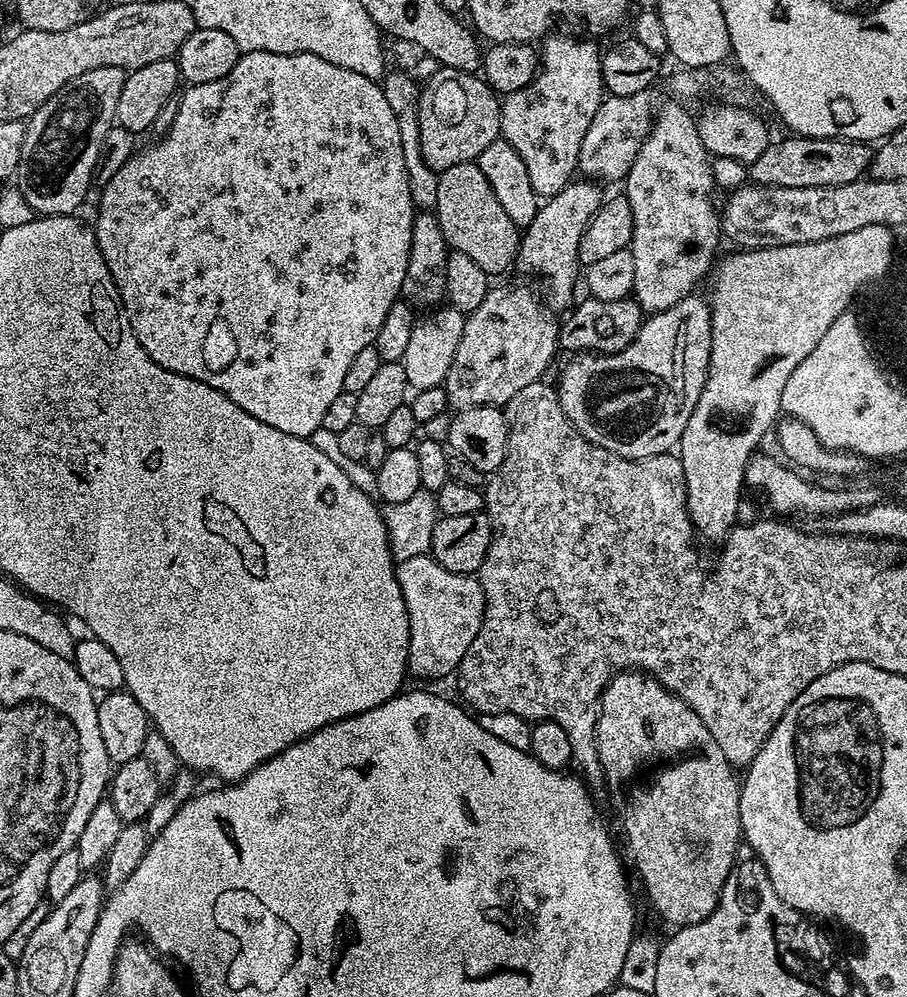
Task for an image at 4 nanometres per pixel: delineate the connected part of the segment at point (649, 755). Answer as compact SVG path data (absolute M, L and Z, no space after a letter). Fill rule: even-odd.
M629 670L619 672L606 685L600 695L600 702L596 714L596 749L600 765L604 768L604 779L607 791L617 792L620 795L620 820L624 823L624 836L628 839L628 852L636 863L636 872L644 883L644 892L652 903L652 908L671 926L683 926L702 922L718 906L718 898L722 894L722 886L730 874L732 865L738 859L742 847L742 833L740 831L740 785L741 781L735 776L734 765L722 754L722 746L714 742L710 730L694 714L694 710L685 700L678 698L668 688L653 680L651 676L639 671Z

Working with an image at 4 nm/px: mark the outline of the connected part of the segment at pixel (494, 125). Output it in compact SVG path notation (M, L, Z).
M443 66L435 70L419 89L418 129L422 158L426 166L439 174L450 166L473 163L490 142L501 139L502 100L479 75Z

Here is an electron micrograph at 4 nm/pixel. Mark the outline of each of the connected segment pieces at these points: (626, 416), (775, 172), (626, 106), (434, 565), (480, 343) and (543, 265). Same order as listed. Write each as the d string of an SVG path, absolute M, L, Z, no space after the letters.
M699 294L684 296L670 310L653 312L626 350L571 357L560 376L560 405L591 444L627 460L654 458L679 445L682 430L708 381L712 310Z
M786 136L786 139L771 141L761 157L748 166L749 181L757 185L778 186L784 189L802 189L809 186L838 186L863 179L871 169L875 149L865 141L842 139L814 139L810 136Z
M647 91L634 94L632 97L616 97L609 95L601 100L594 114L594 122L590 122L590 130L586 130L586 138L582 138L579 171L585 177L596 182L604 180L623 181L628 175L630 166L634 166L634 158L638 158L638 150L642 137L652 128L654 104Z
M432 555L419 556L418 558L406 558L396 564L396 577L398 578L398 586L402 590L402 598L406 602L406 614L410 622L410 642L408 643L408 671L414 677L421 676L424 680L436 680L439 676L448 676L459 669L462 658L466 654L466 650L470 650L470 642L474 642L474 638L478 638L478 630L484 621L484 595L482 594L482 586L479 579L475 575L463 576L462 574L454 574L450 570L446 570L446 566L438 563Z
M512 284L509 288L493 287L486 294L482 306L467 313L462 336L458 339L457 350L442 385L453 409L487 404L507 405L518 390L523 390L545 375L543 372L547 370L552 355L558 352L560 324L552 317L555 315L546 307L545 301L537 293L536 296L524 284Z
M573 179L572 183L567 184L558 194L545 199L536 212L534 222L530 222L530 226L523 229L518 264L528 272L541 272L544 275L542 296L549 309L567 309L573 303L572 291L576 288L576 271L581 271L582 268L578 246L582 242L586 226L592 221L592 215L600 209L600 188L601 185L591 179Z

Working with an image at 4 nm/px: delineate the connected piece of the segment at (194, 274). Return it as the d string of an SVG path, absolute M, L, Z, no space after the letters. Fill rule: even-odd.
M245 52L240 60L226 74L226 78L218 78L214 82L205 84L194 84L183 89L183 98L174 124L170 126L167 133L156 140L149 148L141 147L132 153L132 157L106 182L106 186L99 193L100 209L96 212L96 245L102 250L102 258L110 270L110 278L120 295L120 306L123 308L126 318L130 322L130 330L134 330L134 338L150 354L158 366L170 370L174 374L182 374L186 378L194 378L198 382L206 382L214 390L226 394L230 402L242 406L246 414L258 418L266 426L274 426L274 430L282 430L282 434L294 434L311 438L314 430L322 427L322 418L326 410L338 398L338 394L344 391L346 382L346 369L354 357L362 350L373 347L376 342L378 330L382 330L382 322L386 314L390 314L390 306L394 306L400 300L402 282L406 278L408 259L410 258L410 238L412 237L412 221L414 219L414 205L411 200L410 182L407 181L406 161L402 154L401 135L398 134L397 119L390 110L389 103L383 93L381 85L375 80L366 78L362 74L354 74L354 70L346 70L342 66L334 66L334 62L326 62L326 58L318 58L309 52L291 52L290 54L278 54L277 52Z

